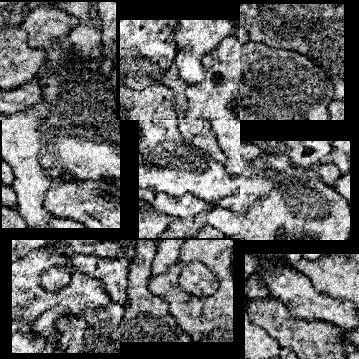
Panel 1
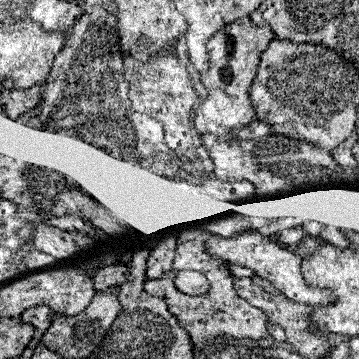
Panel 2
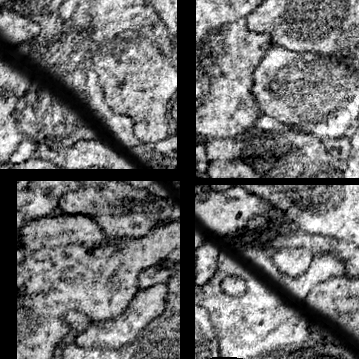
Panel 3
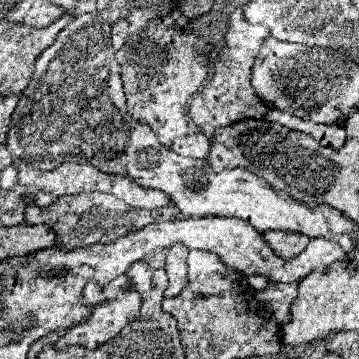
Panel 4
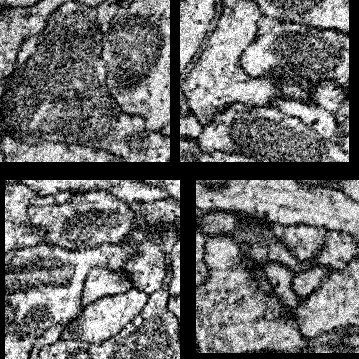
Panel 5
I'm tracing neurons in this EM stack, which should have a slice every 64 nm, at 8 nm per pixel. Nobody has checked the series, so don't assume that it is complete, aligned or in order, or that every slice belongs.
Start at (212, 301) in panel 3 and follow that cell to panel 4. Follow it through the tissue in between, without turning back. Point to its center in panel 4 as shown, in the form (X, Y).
(220, 323)

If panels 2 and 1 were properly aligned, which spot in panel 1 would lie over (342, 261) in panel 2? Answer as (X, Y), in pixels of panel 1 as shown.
(356, 280)

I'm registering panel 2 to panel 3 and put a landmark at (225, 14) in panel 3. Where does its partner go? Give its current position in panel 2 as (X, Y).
(228, 10)

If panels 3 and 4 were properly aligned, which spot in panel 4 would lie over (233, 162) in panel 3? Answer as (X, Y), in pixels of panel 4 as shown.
(230, 151)

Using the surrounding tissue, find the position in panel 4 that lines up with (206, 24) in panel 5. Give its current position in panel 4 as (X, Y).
(217, 42)

